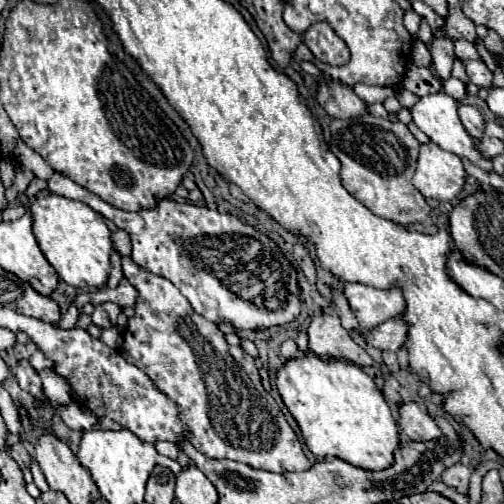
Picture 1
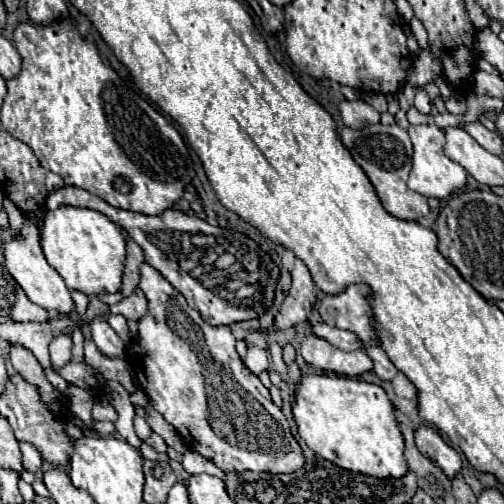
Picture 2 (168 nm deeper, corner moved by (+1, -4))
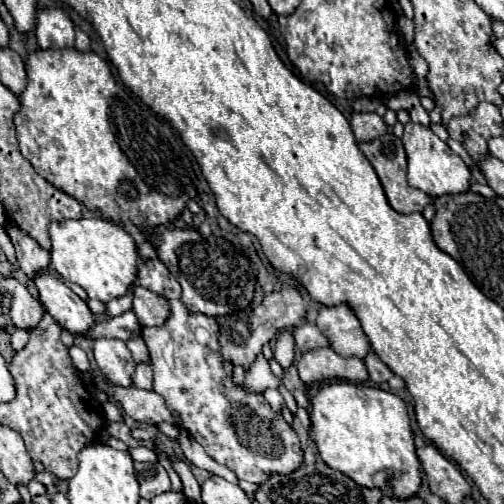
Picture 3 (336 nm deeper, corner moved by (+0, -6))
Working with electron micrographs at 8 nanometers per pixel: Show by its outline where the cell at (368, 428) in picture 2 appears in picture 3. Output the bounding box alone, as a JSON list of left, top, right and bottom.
[310,381,422,499]

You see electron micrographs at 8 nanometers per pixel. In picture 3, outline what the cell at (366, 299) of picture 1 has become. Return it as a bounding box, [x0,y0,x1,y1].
[316,303,370,359]

